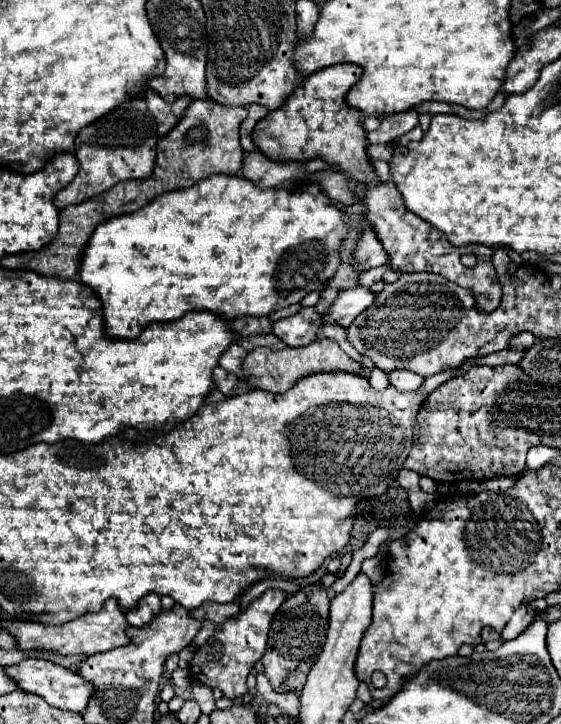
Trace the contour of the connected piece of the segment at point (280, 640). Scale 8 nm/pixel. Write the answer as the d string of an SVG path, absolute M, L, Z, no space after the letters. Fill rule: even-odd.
M318 584L306 586L298 594L290 596L278 610L276 618L272 620L272 628L268 634L268 648L262 656L264 662L264 674L268 676L270 684L278 692L300 692L310 668L318 660L322 646L326 642L326 630L328 630L328 606L330 596L326 590L322 590Z

